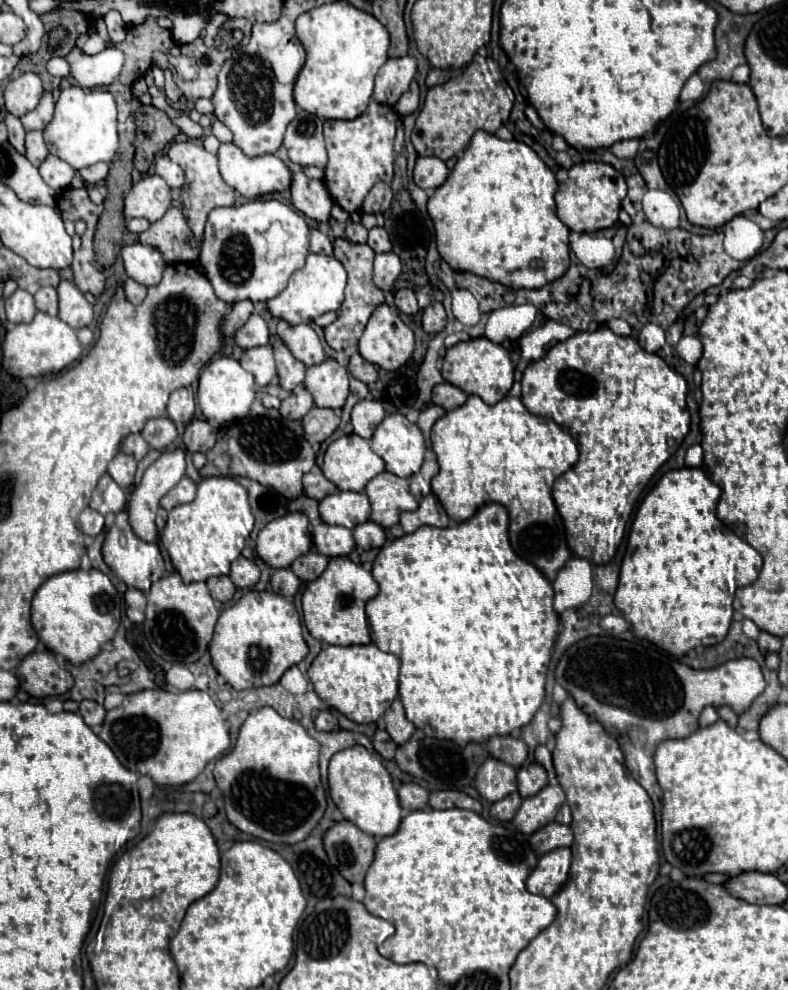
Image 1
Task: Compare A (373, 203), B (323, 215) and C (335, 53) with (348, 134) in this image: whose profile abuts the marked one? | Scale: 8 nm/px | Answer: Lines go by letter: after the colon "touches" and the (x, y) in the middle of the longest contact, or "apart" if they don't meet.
A: touches (370, 190)
B: touches (327, 191)
C: touches (350, 119)

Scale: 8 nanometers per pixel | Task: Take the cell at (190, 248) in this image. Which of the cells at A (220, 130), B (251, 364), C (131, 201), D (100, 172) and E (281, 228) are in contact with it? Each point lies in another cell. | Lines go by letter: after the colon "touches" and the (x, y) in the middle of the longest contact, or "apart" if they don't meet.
A: apart
B: apart
C: touches (162, 216)
D: apart
E: touches (199, 251)

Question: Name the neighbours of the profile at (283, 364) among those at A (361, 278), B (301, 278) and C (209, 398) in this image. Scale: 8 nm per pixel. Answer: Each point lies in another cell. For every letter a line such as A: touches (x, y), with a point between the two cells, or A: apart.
A: apart
B: apart
C: apart

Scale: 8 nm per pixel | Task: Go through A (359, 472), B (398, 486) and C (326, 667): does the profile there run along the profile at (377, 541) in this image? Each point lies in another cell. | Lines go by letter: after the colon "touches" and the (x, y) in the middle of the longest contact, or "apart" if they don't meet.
A: apart
B: touches (378, 524)
C: apart

